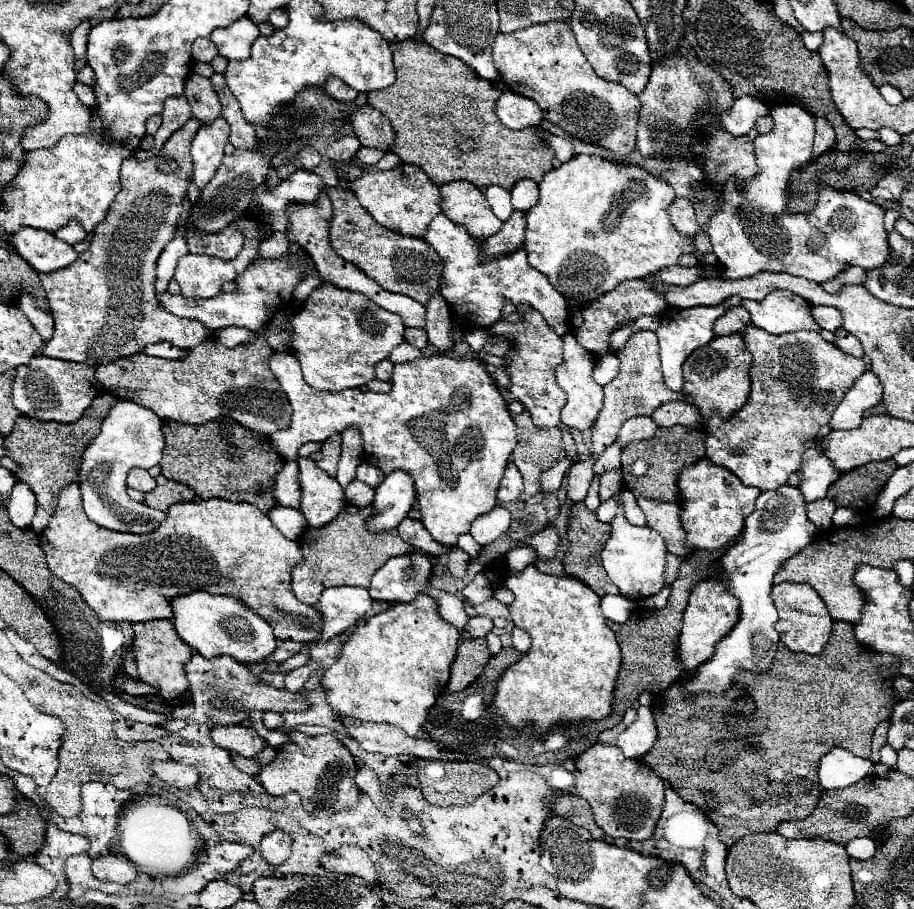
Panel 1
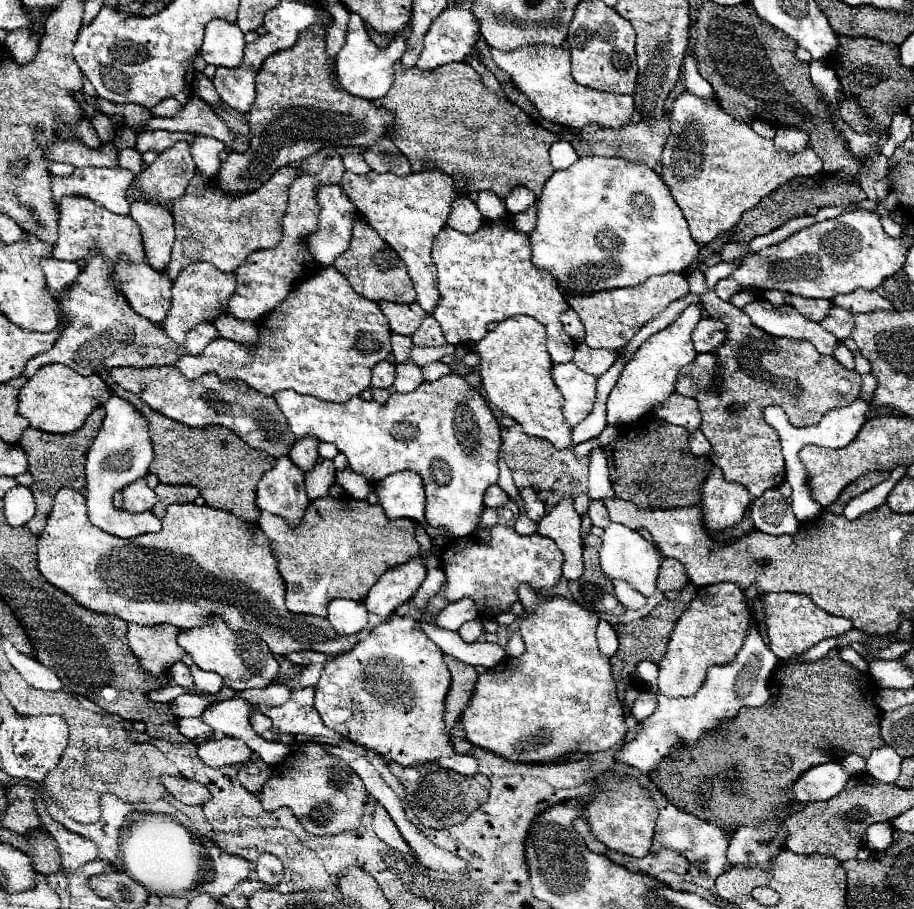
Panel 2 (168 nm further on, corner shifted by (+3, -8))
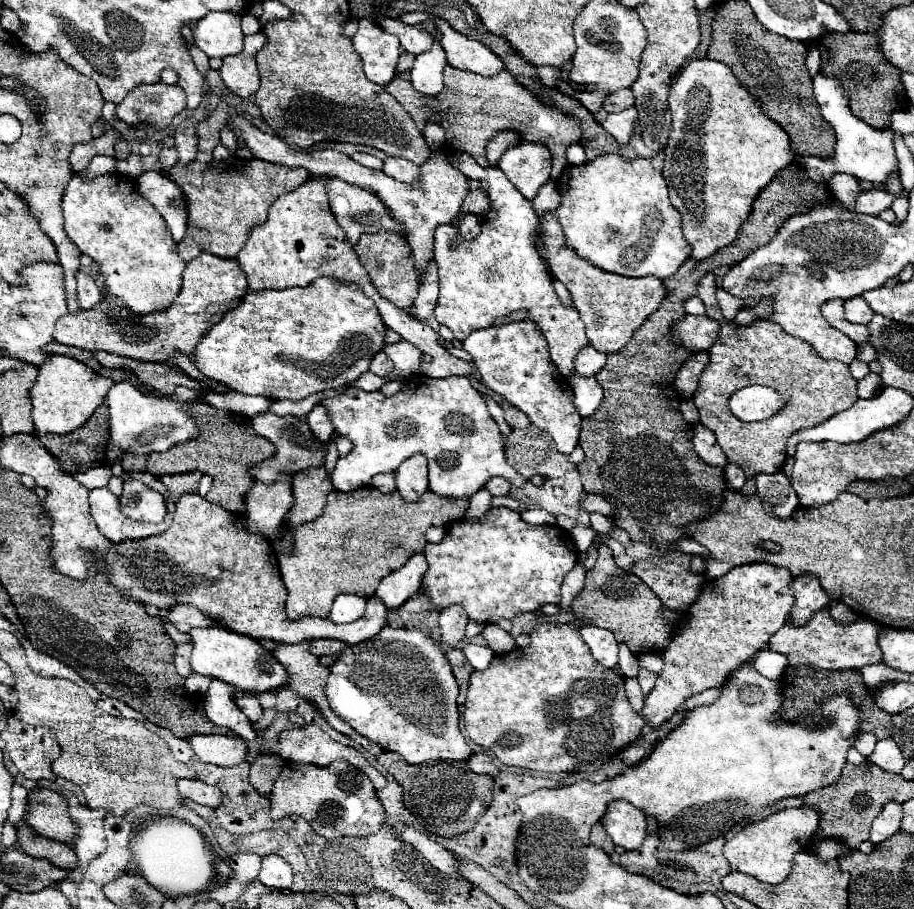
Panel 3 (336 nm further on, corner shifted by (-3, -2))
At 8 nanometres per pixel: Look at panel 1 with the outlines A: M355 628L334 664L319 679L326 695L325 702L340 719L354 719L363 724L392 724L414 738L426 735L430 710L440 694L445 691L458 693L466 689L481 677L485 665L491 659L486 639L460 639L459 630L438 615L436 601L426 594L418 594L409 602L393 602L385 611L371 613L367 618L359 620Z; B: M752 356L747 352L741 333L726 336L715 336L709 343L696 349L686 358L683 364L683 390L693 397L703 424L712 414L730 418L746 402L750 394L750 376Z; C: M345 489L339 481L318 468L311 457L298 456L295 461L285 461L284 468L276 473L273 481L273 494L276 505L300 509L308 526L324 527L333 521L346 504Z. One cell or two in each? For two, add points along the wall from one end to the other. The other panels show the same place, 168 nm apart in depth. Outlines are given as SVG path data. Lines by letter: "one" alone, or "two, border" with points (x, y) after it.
A: two, border (460, 639), (457, 642), (455, 657), (450, 666), (449, 677), (445, 685), (446, 690)
B: one
C: two, border (297, 460), (299, 484), (300, 508)

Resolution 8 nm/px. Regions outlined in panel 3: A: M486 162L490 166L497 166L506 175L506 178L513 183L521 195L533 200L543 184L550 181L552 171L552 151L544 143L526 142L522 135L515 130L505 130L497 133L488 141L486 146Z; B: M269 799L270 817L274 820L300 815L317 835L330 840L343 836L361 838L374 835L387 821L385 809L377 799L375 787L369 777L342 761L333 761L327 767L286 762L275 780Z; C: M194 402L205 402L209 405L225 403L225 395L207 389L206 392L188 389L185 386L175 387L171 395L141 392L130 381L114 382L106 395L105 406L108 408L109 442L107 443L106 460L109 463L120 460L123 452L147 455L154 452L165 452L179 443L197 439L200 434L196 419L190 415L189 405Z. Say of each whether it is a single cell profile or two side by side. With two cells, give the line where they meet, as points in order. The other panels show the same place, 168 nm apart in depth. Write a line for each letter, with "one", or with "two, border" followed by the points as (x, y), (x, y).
A: two, border (521, 140), (513, 144), (497, 160), (496, 165)
B: one
C: one

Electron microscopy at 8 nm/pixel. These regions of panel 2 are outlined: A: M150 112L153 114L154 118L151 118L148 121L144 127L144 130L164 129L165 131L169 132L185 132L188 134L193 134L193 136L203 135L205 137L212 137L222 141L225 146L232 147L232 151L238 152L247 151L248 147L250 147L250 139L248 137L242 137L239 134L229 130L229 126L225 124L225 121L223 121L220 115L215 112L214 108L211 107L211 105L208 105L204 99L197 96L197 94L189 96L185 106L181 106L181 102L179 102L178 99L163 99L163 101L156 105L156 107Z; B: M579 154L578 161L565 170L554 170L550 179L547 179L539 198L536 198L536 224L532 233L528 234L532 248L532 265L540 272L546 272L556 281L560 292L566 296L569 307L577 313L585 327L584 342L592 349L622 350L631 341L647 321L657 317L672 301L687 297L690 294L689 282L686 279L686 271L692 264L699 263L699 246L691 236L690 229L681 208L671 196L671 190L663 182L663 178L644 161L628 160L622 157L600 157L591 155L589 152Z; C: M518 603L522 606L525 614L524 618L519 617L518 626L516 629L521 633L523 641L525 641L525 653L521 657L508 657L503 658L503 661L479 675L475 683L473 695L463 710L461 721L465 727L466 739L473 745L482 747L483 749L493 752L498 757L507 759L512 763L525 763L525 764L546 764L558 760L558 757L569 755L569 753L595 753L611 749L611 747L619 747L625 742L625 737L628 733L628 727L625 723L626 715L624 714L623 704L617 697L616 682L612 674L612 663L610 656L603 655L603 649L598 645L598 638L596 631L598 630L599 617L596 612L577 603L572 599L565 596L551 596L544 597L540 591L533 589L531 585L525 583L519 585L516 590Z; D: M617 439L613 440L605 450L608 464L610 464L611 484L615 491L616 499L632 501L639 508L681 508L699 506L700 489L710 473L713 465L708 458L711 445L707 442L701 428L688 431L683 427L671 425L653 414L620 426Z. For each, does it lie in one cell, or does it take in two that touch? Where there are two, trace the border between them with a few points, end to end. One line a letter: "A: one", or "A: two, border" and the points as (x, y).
A: two, border (183, 106), (171, 117), (154, 117)
B: two, border (684, 273), (665, 272), (648, 277), (635, 286), (586, 295), (569, 293), (566, 296)
C: one
D: two, border (688, 431), (688, 447), (699, 456), (707, 456)

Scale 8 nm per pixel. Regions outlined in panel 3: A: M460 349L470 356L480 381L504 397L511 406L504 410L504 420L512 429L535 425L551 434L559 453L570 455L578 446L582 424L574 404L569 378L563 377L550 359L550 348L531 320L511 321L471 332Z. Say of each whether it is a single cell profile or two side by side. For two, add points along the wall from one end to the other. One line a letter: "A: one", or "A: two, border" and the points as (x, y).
A: two, border (511, 406), (516, 406), (532, 424)

